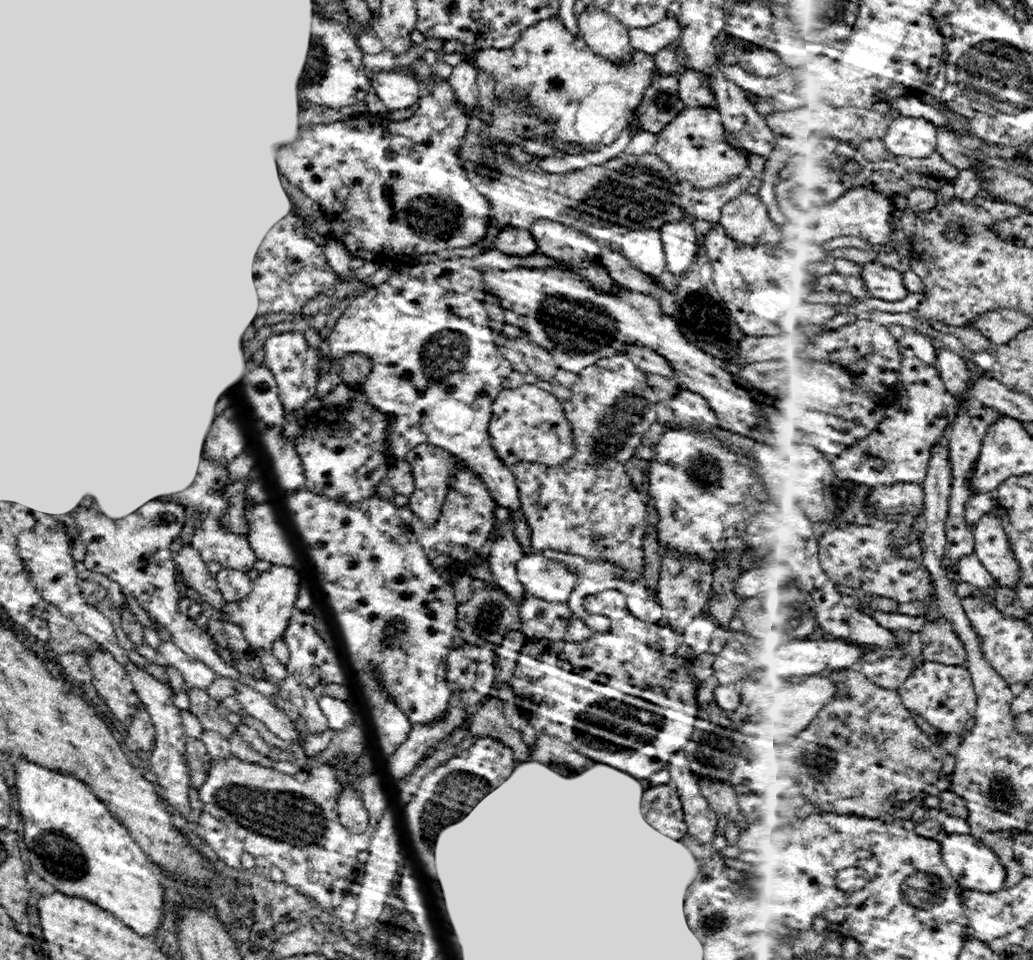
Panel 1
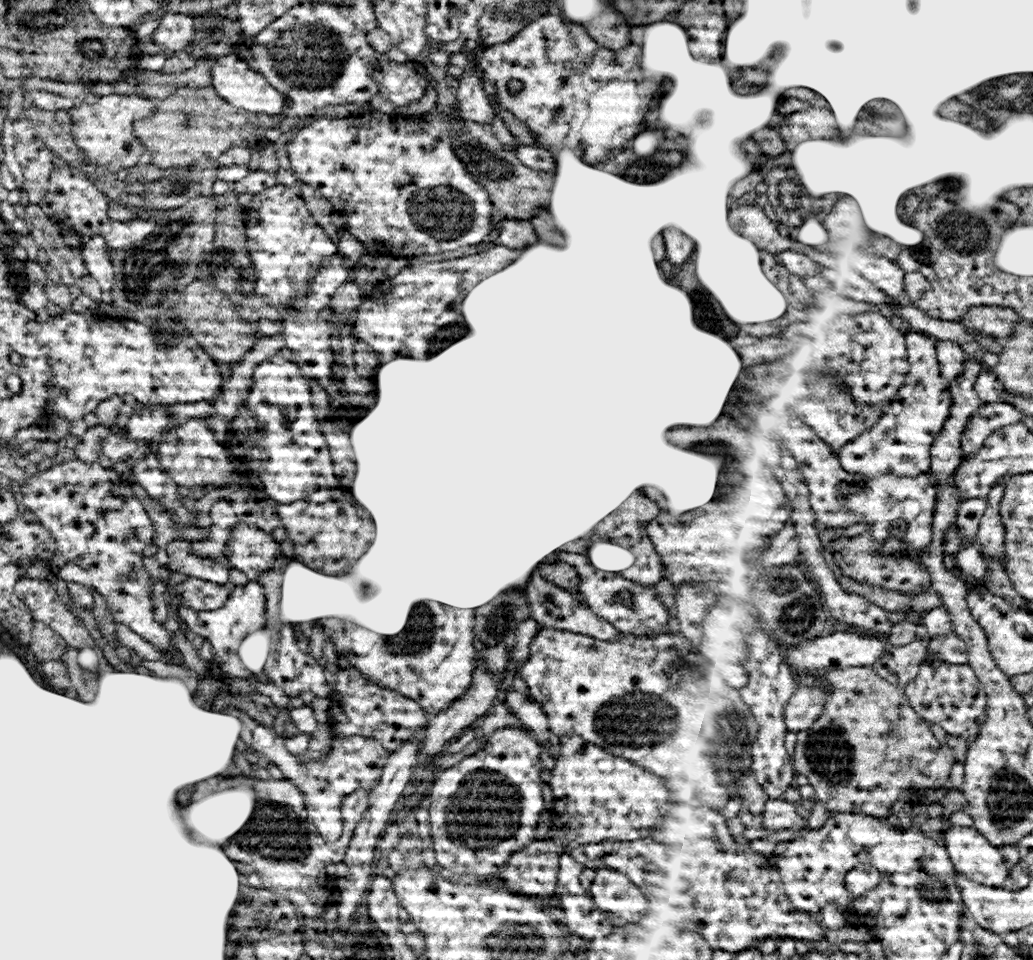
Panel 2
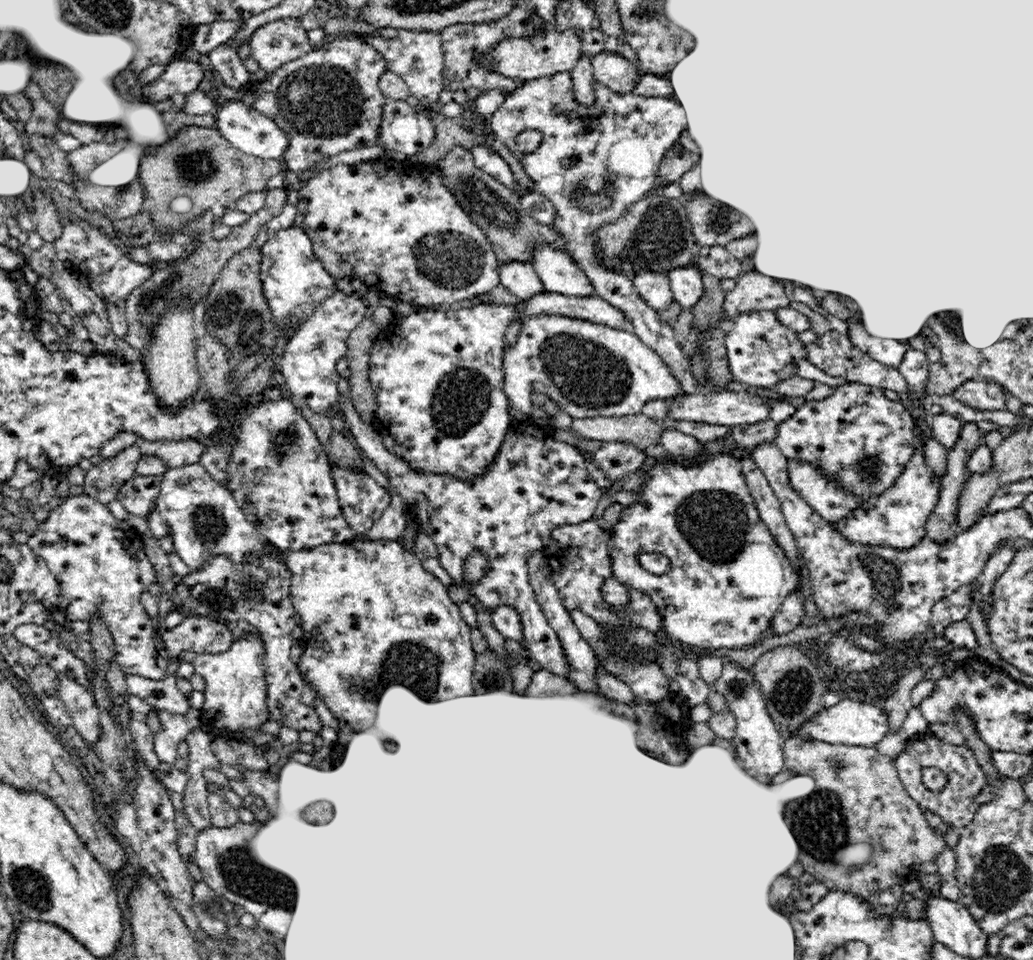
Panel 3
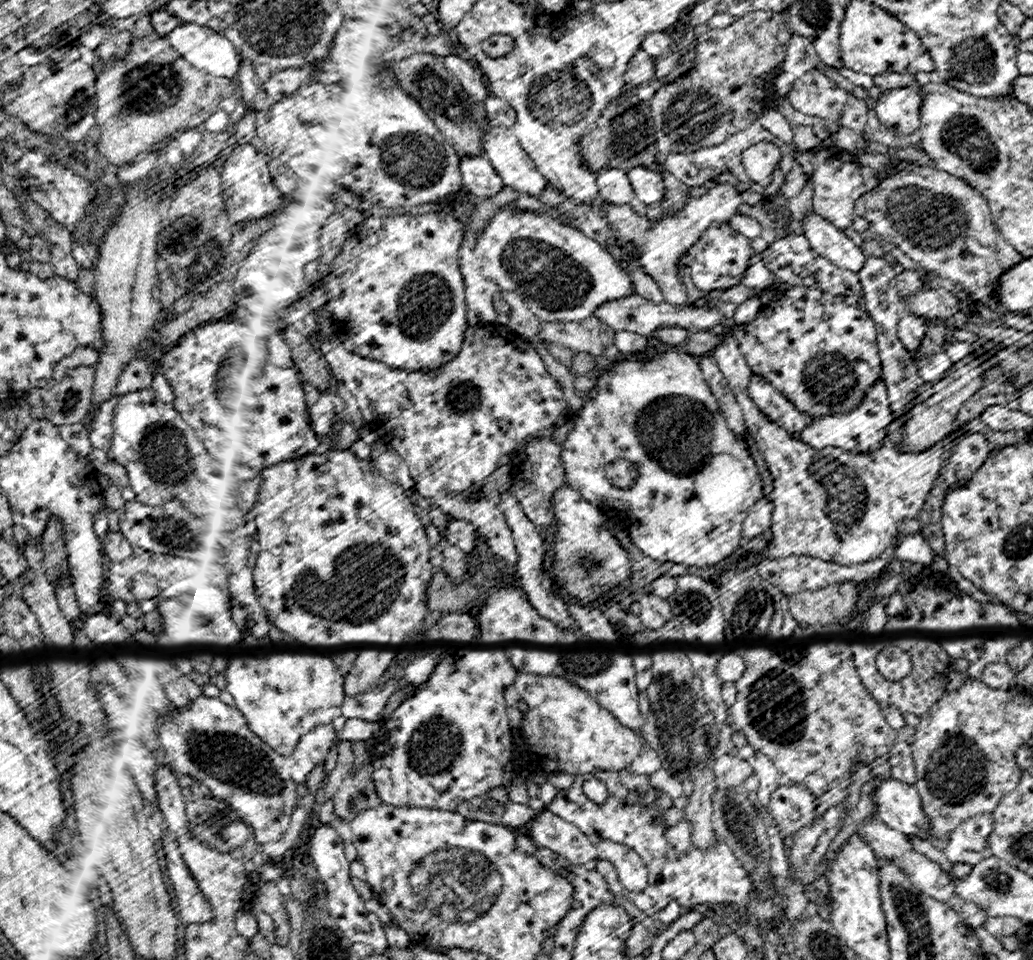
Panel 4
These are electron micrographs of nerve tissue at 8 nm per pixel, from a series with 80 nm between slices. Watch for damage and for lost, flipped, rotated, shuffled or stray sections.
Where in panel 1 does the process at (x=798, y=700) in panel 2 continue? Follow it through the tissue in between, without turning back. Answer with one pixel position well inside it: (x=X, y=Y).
(x=797, y=704)

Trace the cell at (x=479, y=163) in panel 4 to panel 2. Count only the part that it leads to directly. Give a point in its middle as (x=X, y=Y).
(x=516, y=234)

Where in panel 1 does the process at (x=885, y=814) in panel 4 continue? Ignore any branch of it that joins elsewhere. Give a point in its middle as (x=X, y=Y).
(x=973, y=864)

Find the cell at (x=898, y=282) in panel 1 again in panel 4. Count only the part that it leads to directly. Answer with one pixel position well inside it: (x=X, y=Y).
(x=831, y=243)

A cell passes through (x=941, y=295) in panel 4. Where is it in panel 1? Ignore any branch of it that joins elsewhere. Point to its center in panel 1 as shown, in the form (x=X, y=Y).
(x=1000, y=325)

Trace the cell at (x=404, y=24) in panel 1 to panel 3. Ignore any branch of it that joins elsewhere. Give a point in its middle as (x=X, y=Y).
(x=418, y=56)

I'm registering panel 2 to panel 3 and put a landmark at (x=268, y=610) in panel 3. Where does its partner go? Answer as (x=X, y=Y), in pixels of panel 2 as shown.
(x=266, y=566)

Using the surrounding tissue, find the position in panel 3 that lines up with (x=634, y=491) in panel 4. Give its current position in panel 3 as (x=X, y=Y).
(x=673, y=580)

